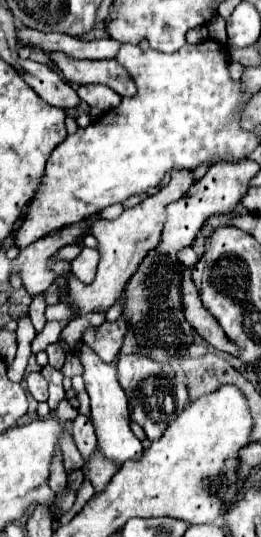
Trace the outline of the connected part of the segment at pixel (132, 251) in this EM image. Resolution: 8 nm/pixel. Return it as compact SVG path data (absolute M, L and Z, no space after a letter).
M174 170L170 174L170 182L164 188L160 188L154 196L148 196L138 206L124 210L122 216L118 216L116 220L96 220L92 224L92 234L100 242L100 264L98 264L96 280L90 286L80 282L76 276L70 276L68 280L68 296L80 308L80 316L94 310L96 312L108 310L120 298L126 282L132 278L132 274L136 274L136 266L144 262L148 250L154 250L160 244L160 230L166 218L166 206L170 202L180 200L194 182L196 180L192 170Z

